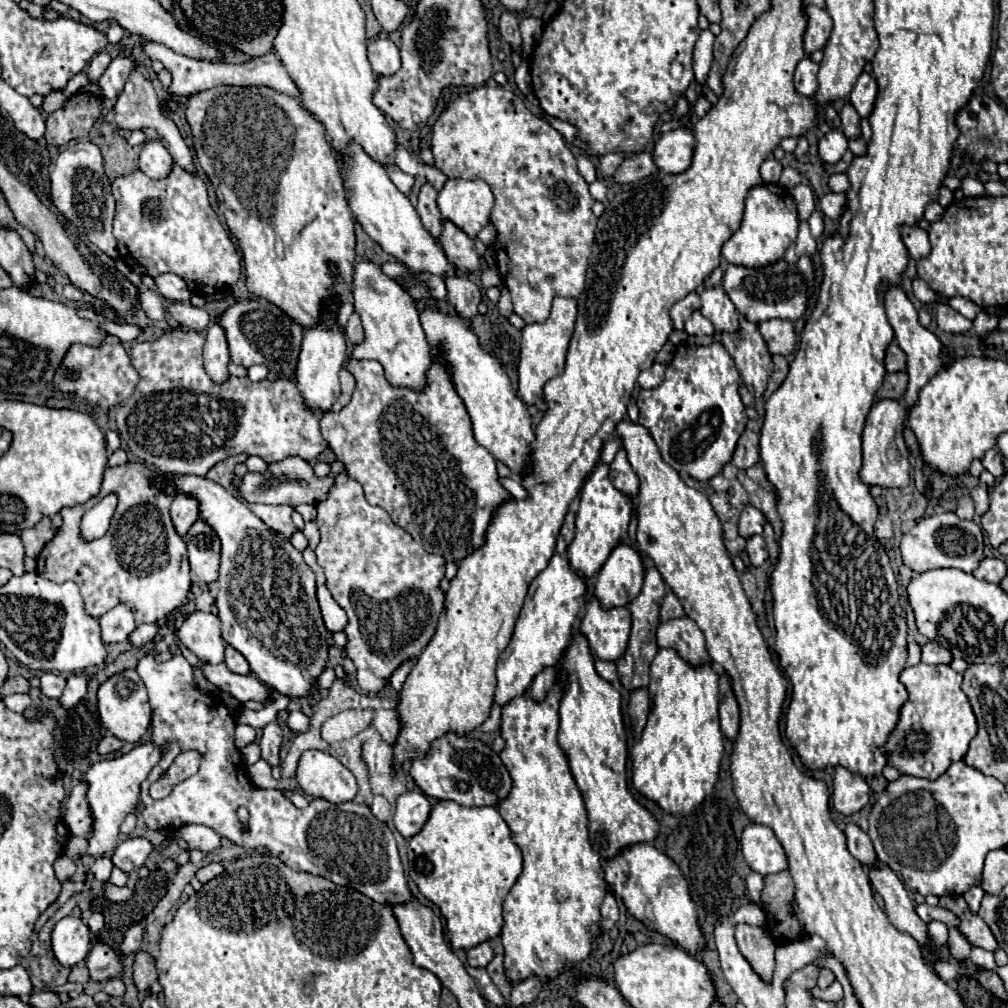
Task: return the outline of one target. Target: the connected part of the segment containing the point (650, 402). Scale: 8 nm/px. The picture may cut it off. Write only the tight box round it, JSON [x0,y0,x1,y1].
[638,344,746,482]

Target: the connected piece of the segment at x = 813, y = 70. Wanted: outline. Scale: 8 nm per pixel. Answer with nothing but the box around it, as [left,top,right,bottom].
[794,58,818,98]

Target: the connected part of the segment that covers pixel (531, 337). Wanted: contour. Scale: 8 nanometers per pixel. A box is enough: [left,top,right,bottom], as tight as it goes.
[518,298,576,406]

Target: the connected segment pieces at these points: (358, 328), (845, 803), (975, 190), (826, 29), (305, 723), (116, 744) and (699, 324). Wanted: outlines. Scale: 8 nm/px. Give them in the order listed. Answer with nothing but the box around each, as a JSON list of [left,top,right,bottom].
[[346,312,364,344],[832,768,868,816],[962,178,985,196],[804,6,832,54],[286,712,310,732],[98,734,122,756],[686,310,714,336]]

